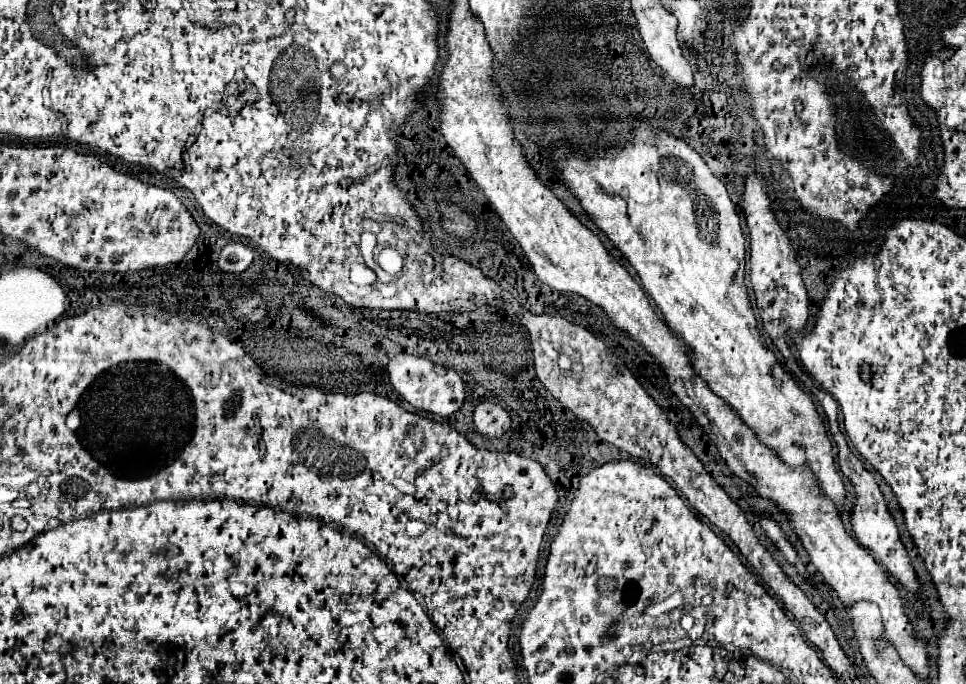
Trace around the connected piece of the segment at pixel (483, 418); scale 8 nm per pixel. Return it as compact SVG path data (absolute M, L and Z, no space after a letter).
M482 402L476 405L473 412L474 431L480 433L482 437L500 437L504 435L512 419L502 407L490 402Z

